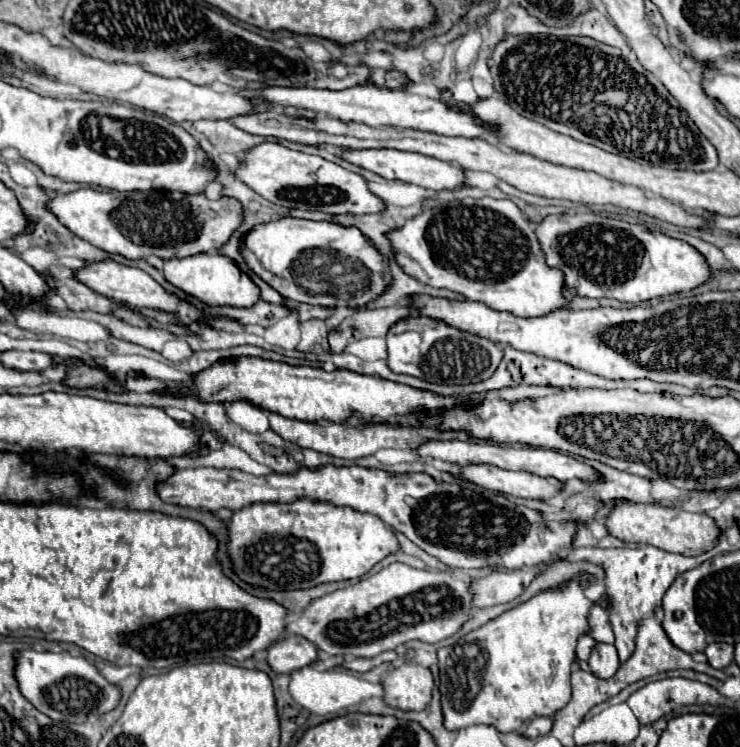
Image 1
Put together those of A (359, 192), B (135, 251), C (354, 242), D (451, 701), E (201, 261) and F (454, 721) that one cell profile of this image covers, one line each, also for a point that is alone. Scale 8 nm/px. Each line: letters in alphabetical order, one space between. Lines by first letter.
A
B
C
D F
E

